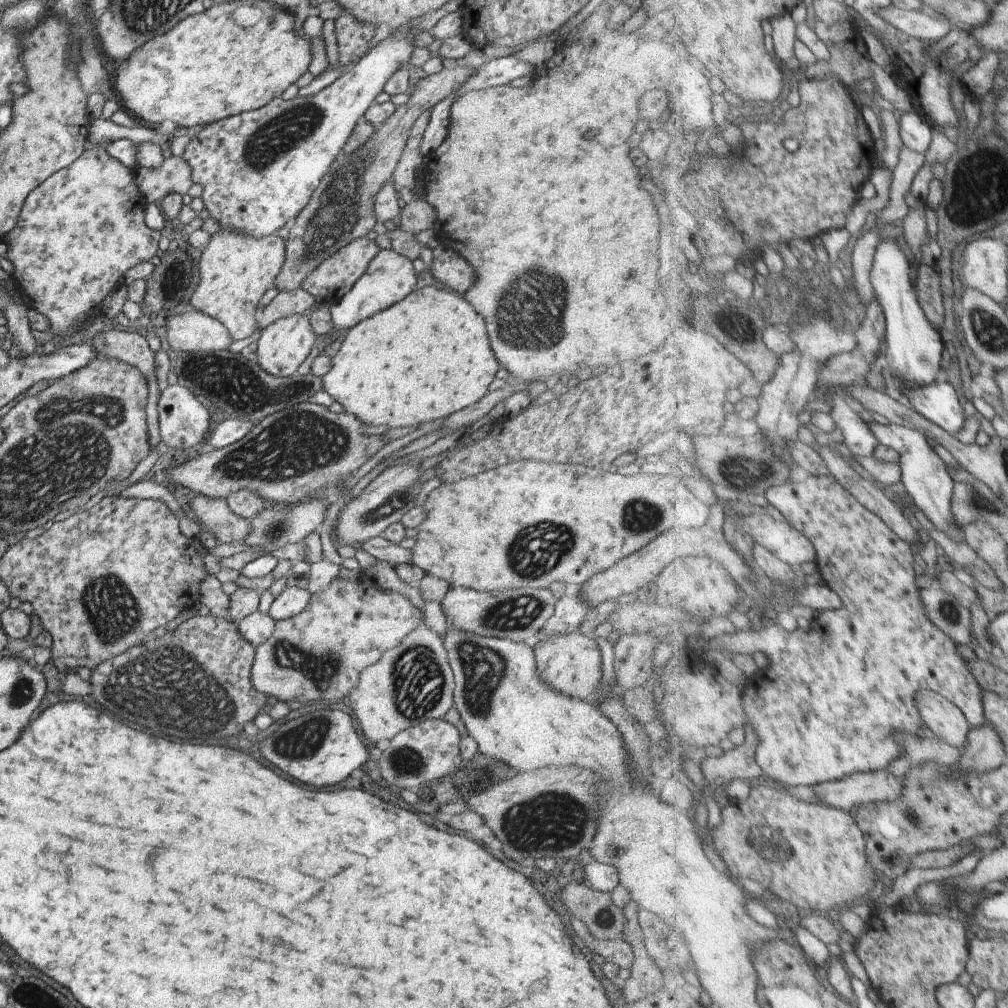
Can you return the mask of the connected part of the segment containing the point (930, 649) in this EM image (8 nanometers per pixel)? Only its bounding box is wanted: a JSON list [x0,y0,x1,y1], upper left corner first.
[721,476,986,786]

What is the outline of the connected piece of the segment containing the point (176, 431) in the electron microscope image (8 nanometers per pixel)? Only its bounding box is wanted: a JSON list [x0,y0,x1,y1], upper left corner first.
[157,384,212,453]

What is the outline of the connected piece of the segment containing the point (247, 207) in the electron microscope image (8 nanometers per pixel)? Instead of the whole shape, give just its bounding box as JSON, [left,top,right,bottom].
[179,21,417,239]

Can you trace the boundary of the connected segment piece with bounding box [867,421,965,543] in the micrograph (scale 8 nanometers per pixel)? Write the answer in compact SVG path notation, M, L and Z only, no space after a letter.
M873 421L867 423L867 427L877 436L881 445L886 445L900 454L901 481L905 484L915 506L924 513L935 529L943 532L946 537L955 540L955 542L965 543L964 528L957 526L953 508L951 508L955 482L949 476L949 472L946 472L947 468L945 468L943 460L933 450L933 443L921 430L915 430L911 426L896 425L895 423L881 425Z

